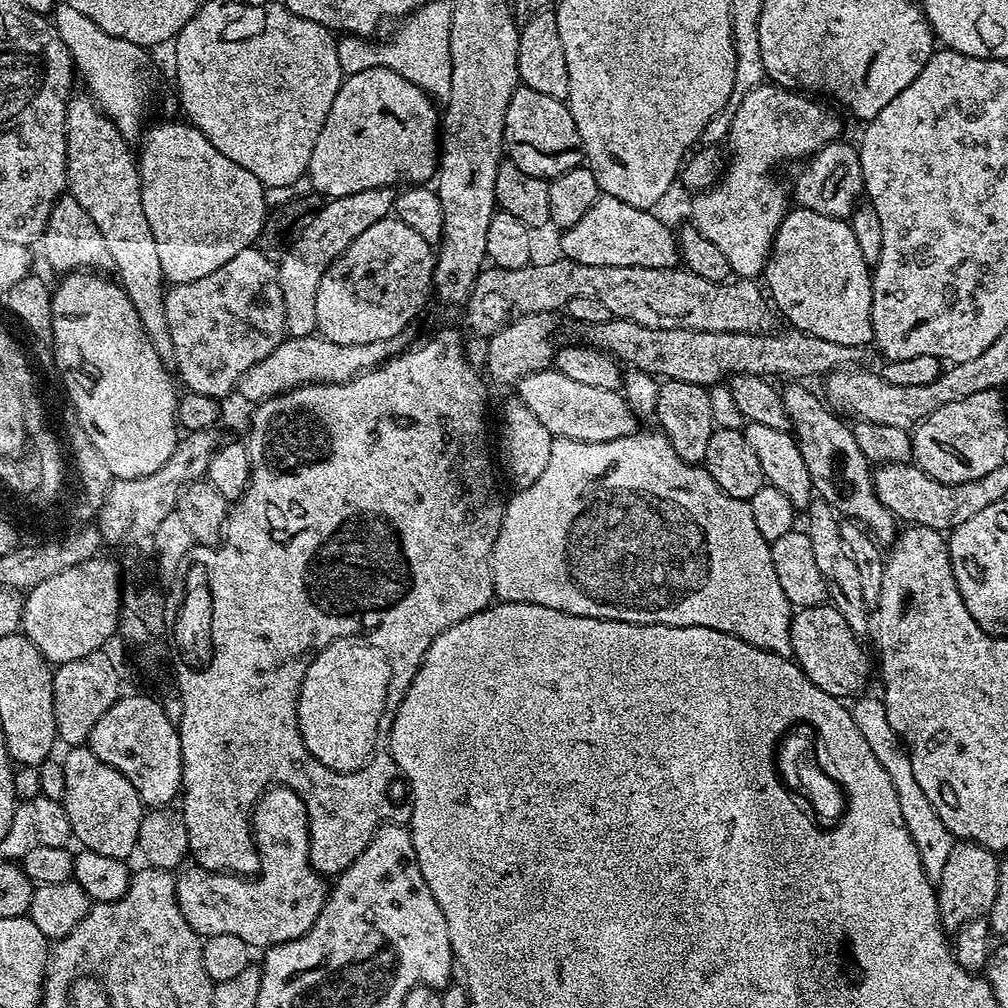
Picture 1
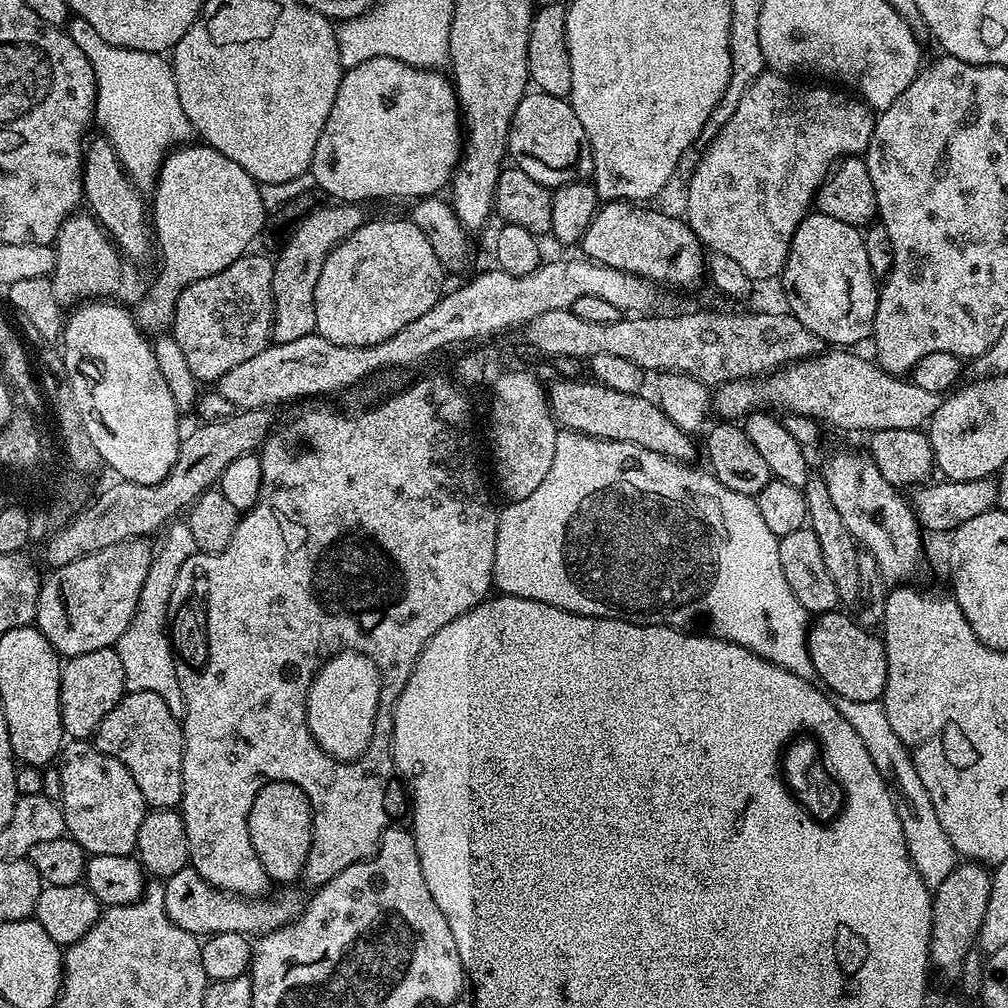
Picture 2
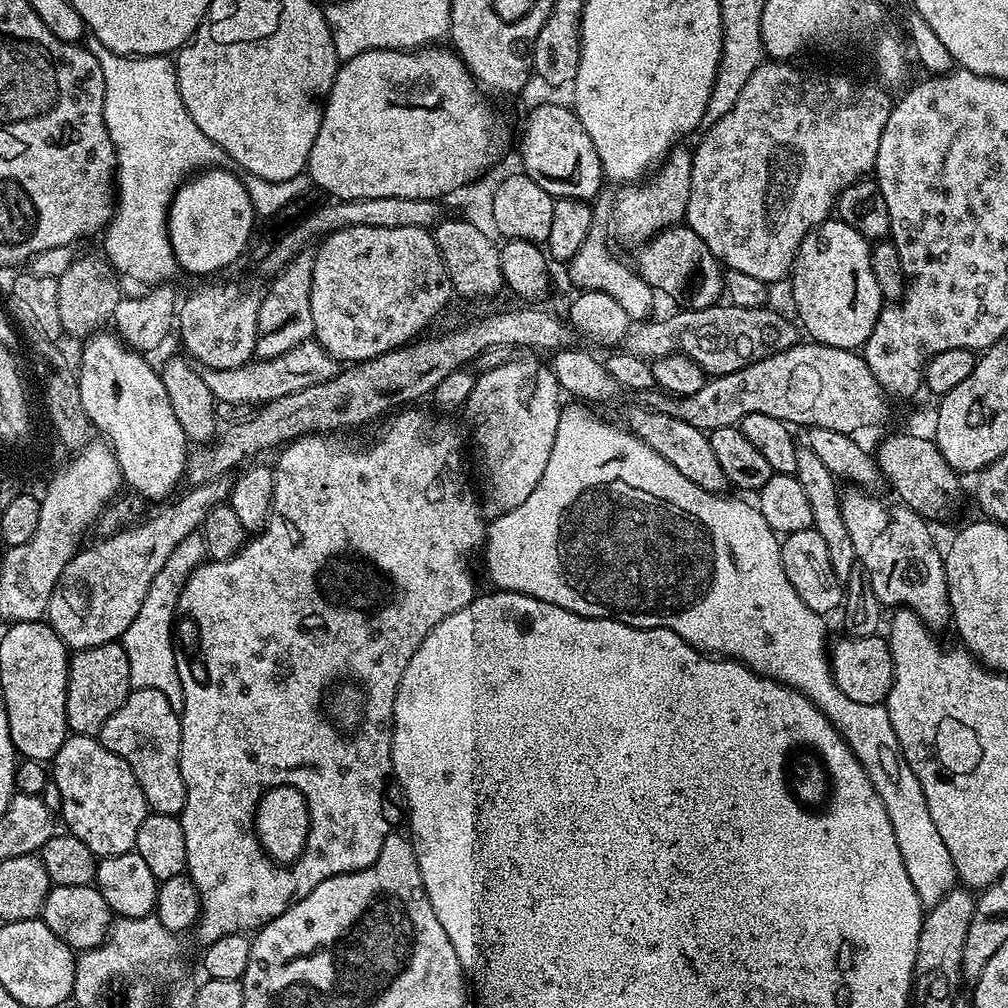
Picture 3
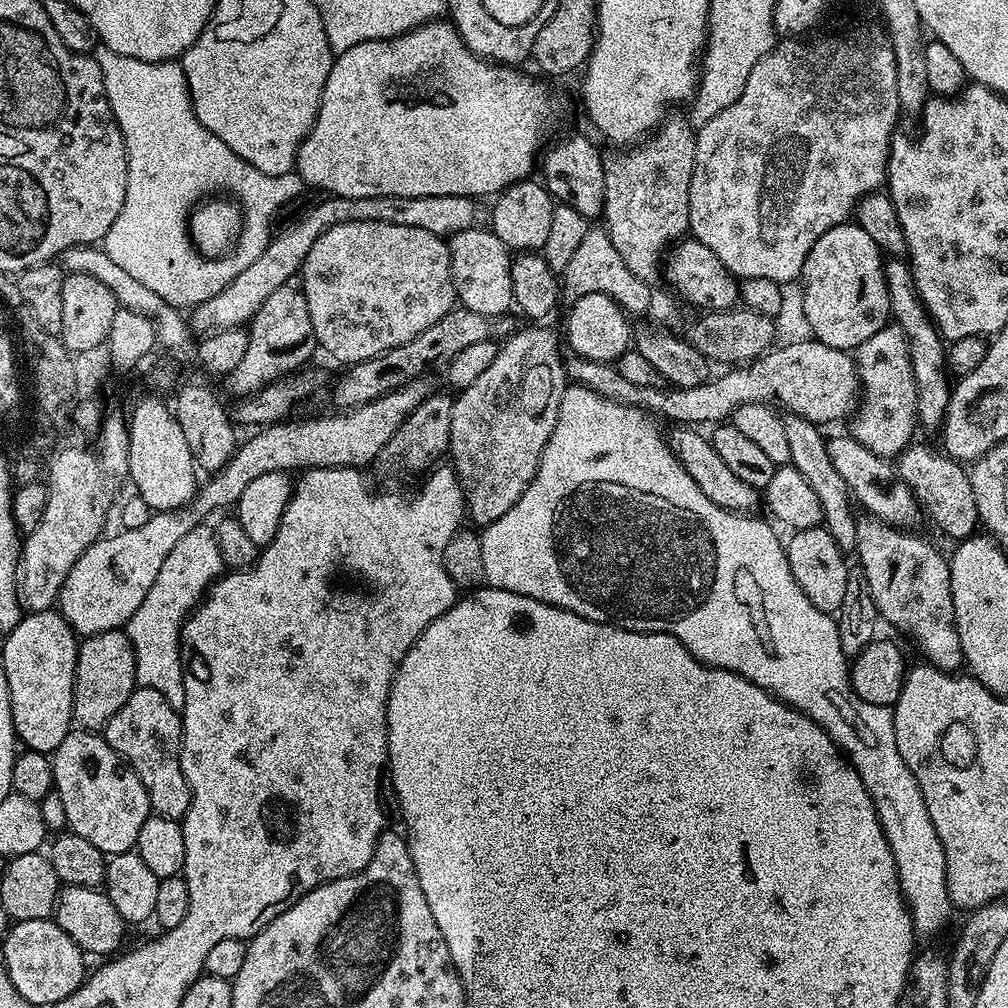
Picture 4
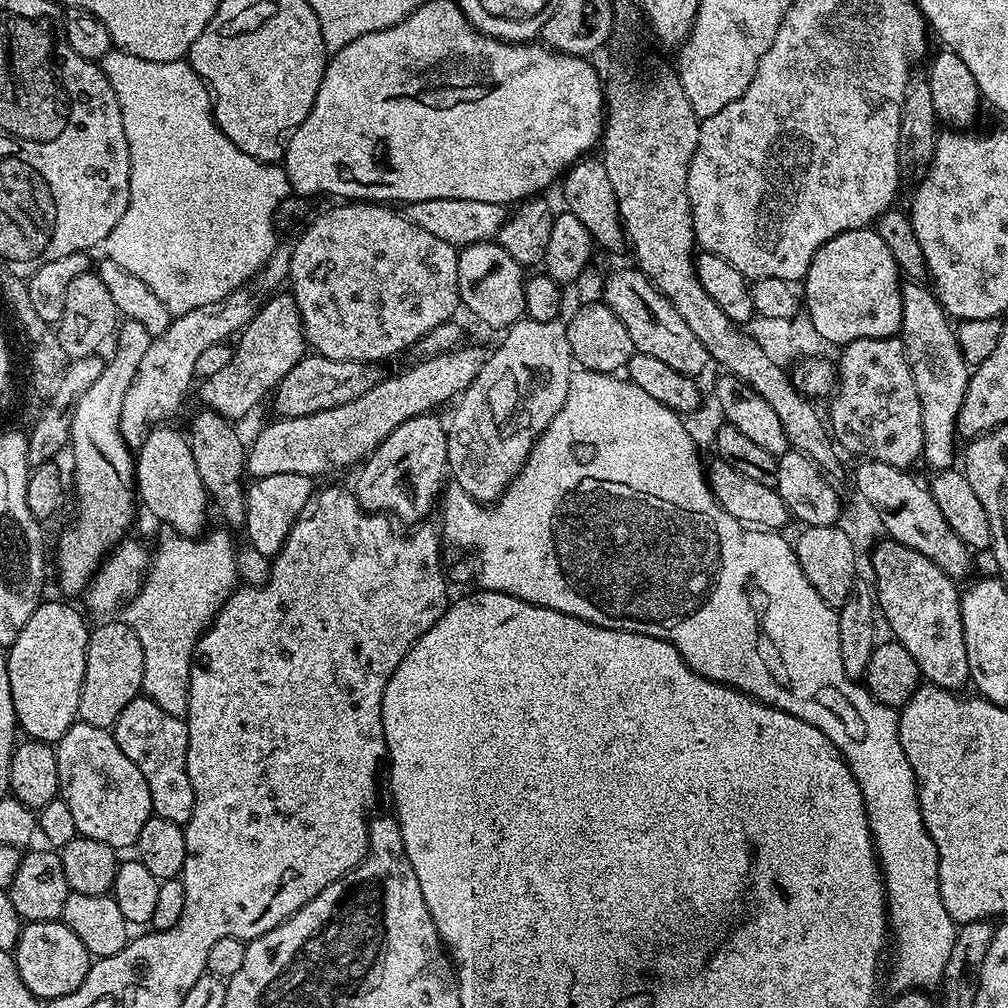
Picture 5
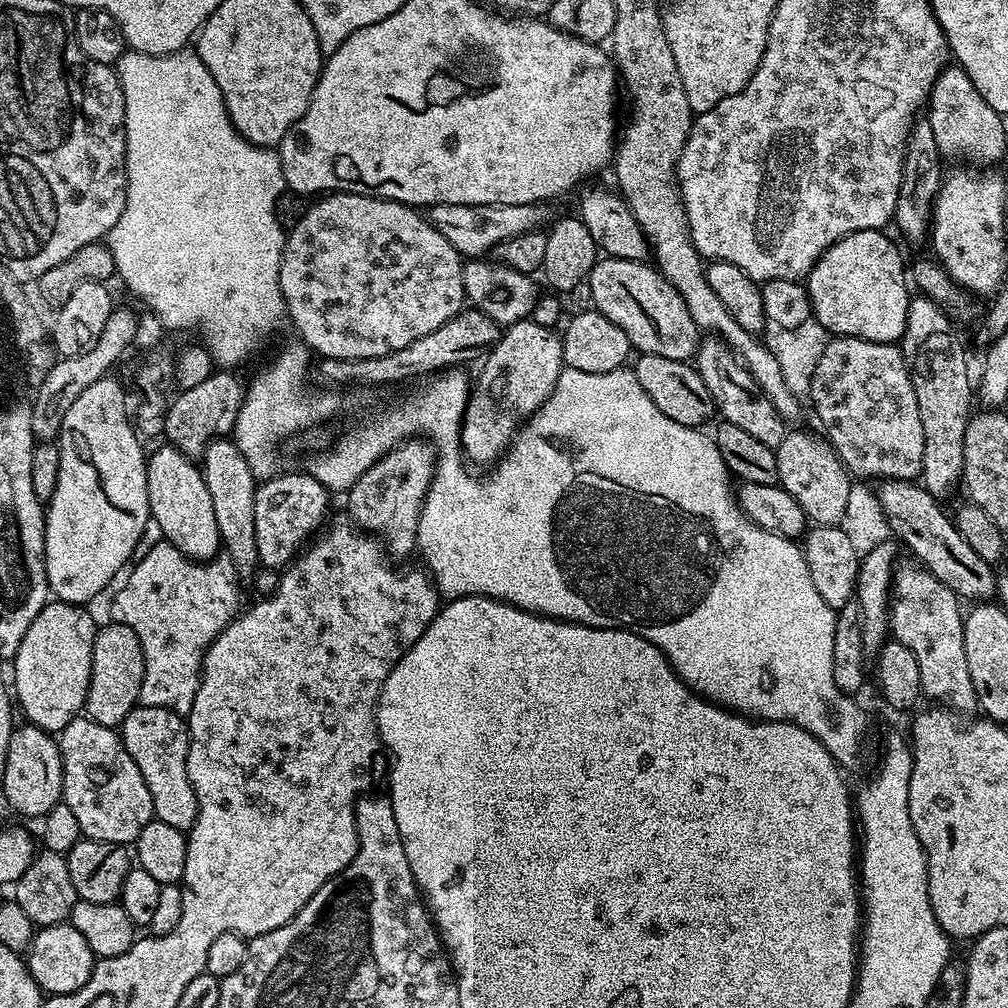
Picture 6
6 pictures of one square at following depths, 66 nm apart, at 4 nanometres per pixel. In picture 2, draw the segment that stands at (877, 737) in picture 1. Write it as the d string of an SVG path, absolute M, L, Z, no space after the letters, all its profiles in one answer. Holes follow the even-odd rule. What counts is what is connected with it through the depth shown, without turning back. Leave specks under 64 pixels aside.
M836 700L836 709L854 726L858 738L870 752L874 766L888 781L893 793L898 797L896 809L902 822L902 834L906 838L908 857L918 874L924 879L924 885L929 890L935 890L938 885L956 869L958 857L950 838L942 830L942 822L938 822L938 814L934 814L934 802L930 802L930 794L926 794L926 786L922 786L922 778L918 778L918 770L912 764L912 753L906 745L894 734L890 727L890 718L886 718L886 710L880 700L874 702L850 702Z

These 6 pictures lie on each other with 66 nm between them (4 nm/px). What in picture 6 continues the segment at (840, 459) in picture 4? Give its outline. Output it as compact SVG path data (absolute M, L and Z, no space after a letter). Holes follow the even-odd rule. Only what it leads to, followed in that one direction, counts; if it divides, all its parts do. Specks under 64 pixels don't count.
M906 480L881 481L876 488L879 502L888 520L889 531L898 536L905 546L915 555L913 556L923 567L942 581L947 588L951 589L958 598L972 600L970 602L988 602L996 595L997 573L993 571L993 565L984 558L979 557L970 544L962 538L955 521L944 512L937 497L926 491L923 485Z

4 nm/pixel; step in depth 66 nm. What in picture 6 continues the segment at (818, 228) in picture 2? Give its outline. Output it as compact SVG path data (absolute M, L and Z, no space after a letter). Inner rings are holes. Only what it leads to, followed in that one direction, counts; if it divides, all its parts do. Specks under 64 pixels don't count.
M858 230L834 242L806 277L814 319L833 337L853 336L879 344L896 344L906 330L910 299L906 260L880 230Z

